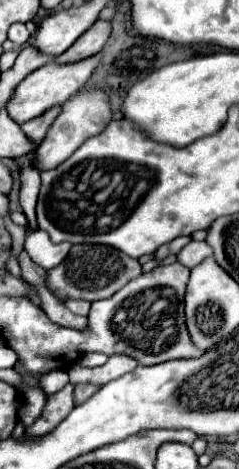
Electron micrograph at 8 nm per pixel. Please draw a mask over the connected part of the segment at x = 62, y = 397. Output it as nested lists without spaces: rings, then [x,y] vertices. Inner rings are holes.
[[[69,383],[61,391],[47,397],[47,405],[45,405],[41,417],[31,427],[27,427],[25,435],[35,437],[35,435],[49,433],[51,429],[55,429],[69,415],[69,411],[73,407],[75,407],[73,405],[73,385]]]

